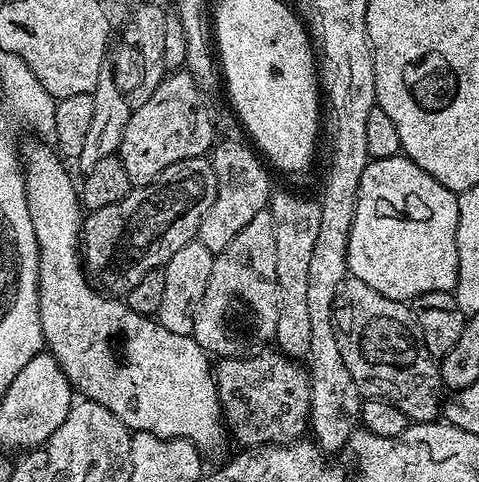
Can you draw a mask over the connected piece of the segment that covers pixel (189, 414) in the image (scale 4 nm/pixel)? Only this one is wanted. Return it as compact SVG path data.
M32 143L25 151L24 148L22 151L26 205L30 209L30 222L34 225L34 237L38 243L38 313L40 314L40 324L42 325L47 354L56 358L56 363L62 369L64 376L68 378L68 382L72 384L73 388L83 398L92 399L98 405L106 405L106 409L110 409L110 413L114 413L114 417L118 417L118 421L122 421L128 426L129 432L145 431L163 439L188 439L204 453L214 450L215 447L222 446L224 435L226 439L226 428L220 410L220 398L216 392L214 367L210 362L208 352L200 348L191 335L170 333L170 329L163 327L155 318L134 313L134 309L130 309L123 298L109 297L93 286L84 270L82 262L82 251L80 248L82 243L82 204L78 194L78 187L74 179L72 183L67 169L63 167L65 164L62 162L61 156L49 144L48 147L44 143Z

